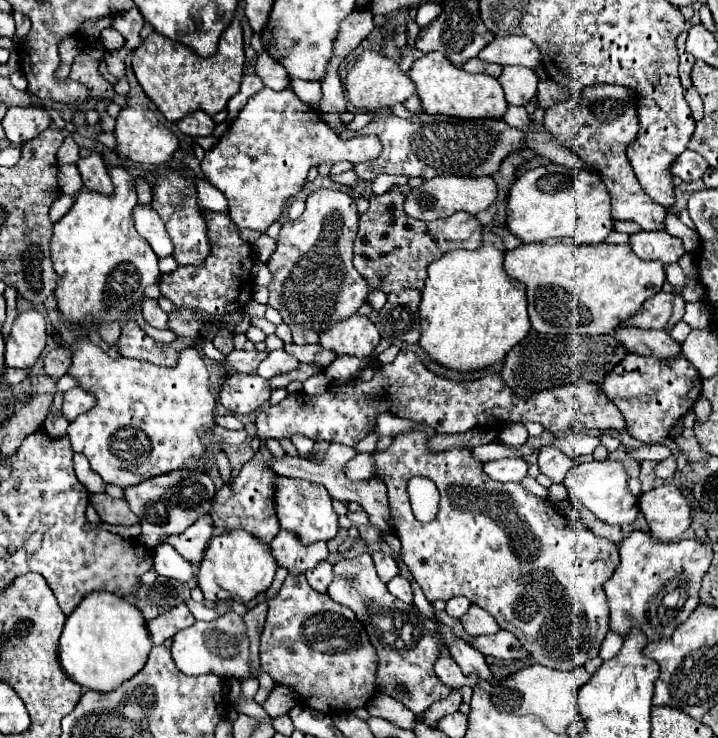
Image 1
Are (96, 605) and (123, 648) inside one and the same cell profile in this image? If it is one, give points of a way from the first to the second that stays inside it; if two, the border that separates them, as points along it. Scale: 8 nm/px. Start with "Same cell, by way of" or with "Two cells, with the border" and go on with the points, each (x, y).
Same cell, by way of (110, 627)

